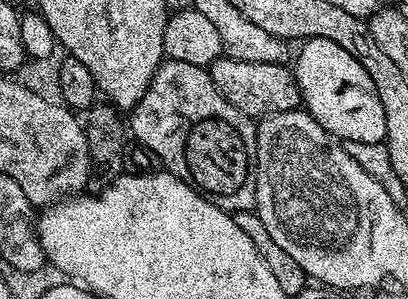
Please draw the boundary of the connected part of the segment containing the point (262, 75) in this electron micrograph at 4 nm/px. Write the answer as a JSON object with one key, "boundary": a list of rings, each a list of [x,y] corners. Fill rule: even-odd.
{"boundary":[[[221,57],[213,61],[207,72],[218,93],[222,93],[222,97],[226,97],[226,101],[230,101],[230,105],[234,105],[234,109],[238,109],[243,115],[263,117],[294,111],[301,106],[296,72],[283,63],[255,63]]]}

